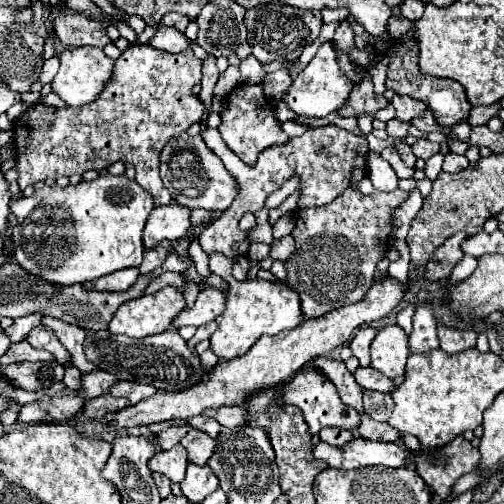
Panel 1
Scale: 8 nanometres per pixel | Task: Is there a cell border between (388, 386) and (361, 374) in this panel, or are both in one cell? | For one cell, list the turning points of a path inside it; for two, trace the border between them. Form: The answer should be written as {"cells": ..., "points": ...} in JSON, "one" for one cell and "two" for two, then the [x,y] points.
{"cells":"one","points":[[378,386]]}

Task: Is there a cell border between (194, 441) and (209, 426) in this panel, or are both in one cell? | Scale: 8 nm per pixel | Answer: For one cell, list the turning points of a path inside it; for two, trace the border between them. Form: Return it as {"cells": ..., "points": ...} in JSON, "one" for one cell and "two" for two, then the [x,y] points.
{"cells":"two","points":[[190,427],[195,428],[195,430],[200,430],[201,432],[205,432],[206,435],[209,435],[211,438],[215,439]]}

